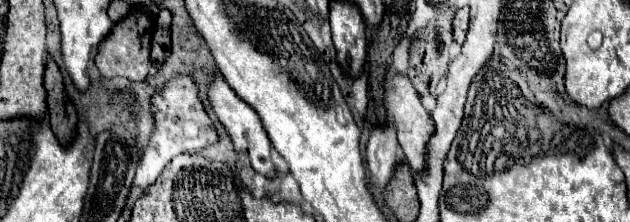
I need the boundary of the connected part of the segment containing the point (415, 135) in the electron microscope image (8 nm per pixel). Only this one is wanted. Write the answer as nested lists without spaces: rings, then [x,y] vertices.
[[[394,74],[392,78],[386,80],[386,110],[390,114],[390,118],[396,124],[396,132],[398,132],[398,142],[404,150],[404,156],[410,164],[410,168],[420,176],[426,170],[426,146],[430,142],[430,138],[436,132],[436,126],[432,122],[432,116],[424,110],[420,96],[416,92],[416,88],[412,86],[412,82],[408,80],[408,76],[404,74]]]

